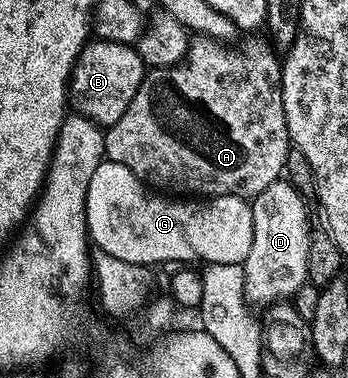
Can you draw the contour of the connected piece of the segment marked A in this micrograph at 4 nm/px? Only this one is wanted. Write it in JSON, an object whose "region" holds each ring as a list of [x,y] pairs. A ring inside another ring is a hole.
{"region":[[[199,34],[190,41],[187,55],[180,63],[170,64],[168,68],[150,69],[125,114],[106,129],[103,137],[106,159],[129,166],[129,170],[133,170],[135,177],[144,184],[167,194],[194,194],[199,198],[254,198],[261,194],[265,186],[284,175],[287,155],[293,147],[289,126],[285,122],[281,60],[275,57],[276,49],[266,39],[263,40],[247,40],[240,48],[230,48],[231,44],[222,39]],[[191,74],[205,78],[207,86],[223,84],[223,88],[227,88],[227,120],[214,112],[207,101],[183,92],[183,78]]]}

